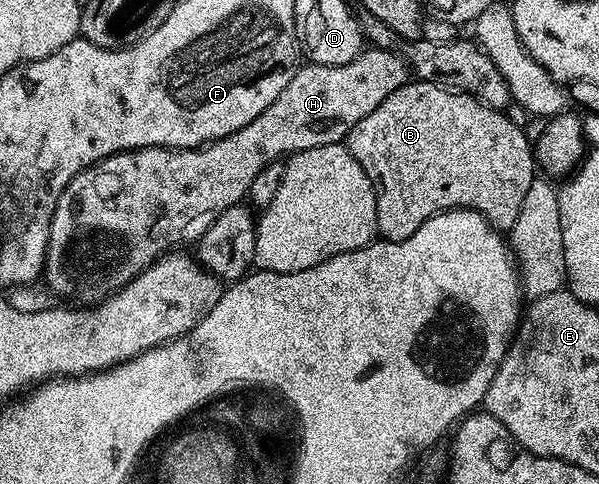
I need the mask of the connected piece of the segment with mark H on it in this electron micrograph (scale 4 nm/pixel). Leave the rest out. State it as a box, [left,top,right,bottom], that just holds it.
[43,47,411,307]

